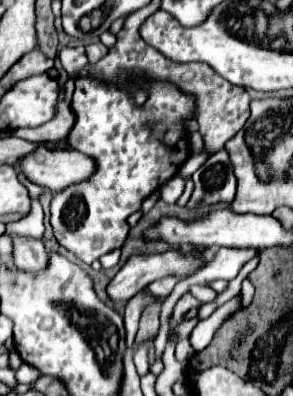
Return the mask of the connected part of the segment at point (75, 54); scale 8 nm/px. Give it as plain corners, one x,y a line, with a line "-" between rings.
78,46
78,48
64,48
64,50
60,52
60,62
62,62
64,70
70,74
70,78
74,78
72,74
74,74
76,70
80,70
80,66
84,66
88,60
86,60
84,48

